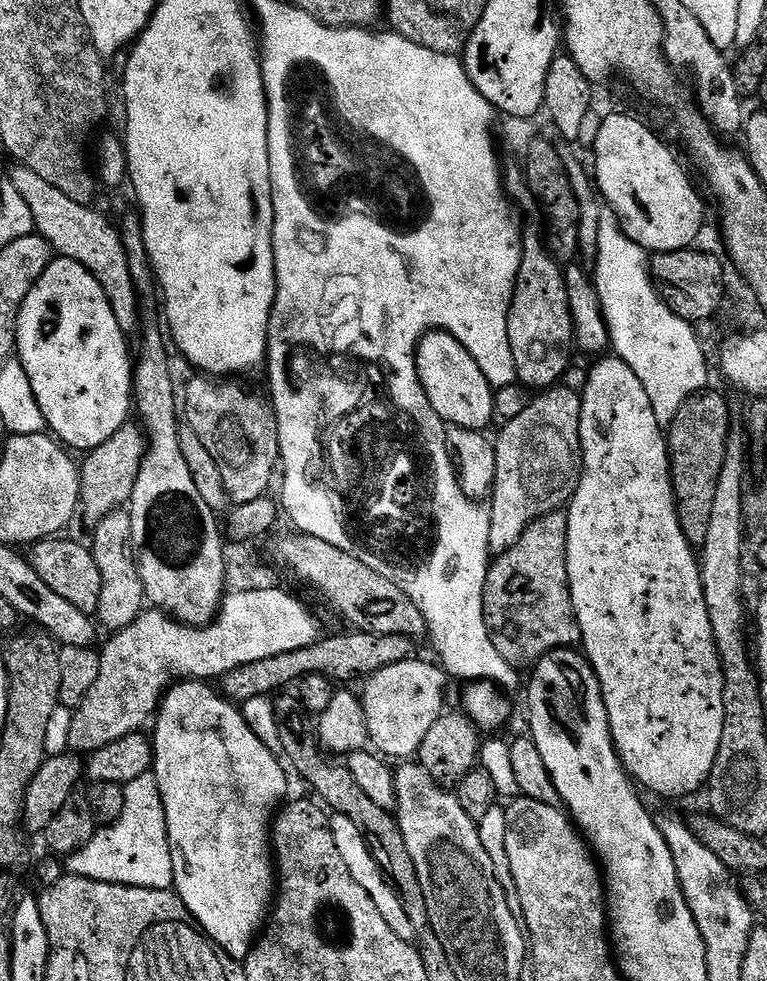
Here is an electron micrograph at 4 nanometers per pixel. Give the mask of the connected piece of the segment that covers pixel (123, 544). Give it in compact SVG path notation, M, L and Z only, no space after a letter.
M114 511L106 515L94 528L94 542L91 543L92 556L103 574L102 595L96 613L99 623L117 632L130 626L143 613L146 598L143 594L140 572L137 570L136 552L133 549L133 524L127 511Z

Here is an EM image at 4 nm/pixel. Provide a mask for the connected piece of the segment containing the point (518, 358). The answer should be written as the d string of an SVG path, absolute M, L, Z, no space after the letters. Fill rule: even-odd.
M525 227L522 232L520 273L516 276L516 290L512 293L512 308L508 312L508 333L510 334L510 350L514 354L516 379L519 383L529 390L547 390L563 381L564 371L573 363L572 315L561 265L557 264L548 253L541 233L537 229L535 232L534 229Z

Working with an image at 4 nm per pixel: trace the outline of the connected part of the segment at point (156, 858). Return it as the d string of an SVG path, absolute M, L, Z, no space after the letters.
M151 771L124 785L126 806L122 806L122 818L116 824L101 827L94 839L82 850L67 857L66 868L71 875L85 876L98 882L125 884L135 888L167 888L173 887L172 851L168 841L166 826L166 810L162 806L162 794L158 790L158 782Z

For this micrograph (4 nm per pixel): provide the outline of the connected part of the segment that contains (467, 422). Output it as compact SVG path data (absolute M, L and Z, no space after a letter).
M449 332L425 333L416 347L416 364L418 378L425 388L426 397L446 425L475 432L484 432L487 429L487 424L494 420L494 389L492 383L486 378L486 374L482 374L478 362L474 362L470 350L466 350L466 346L458 342L458 338L454 338Z

